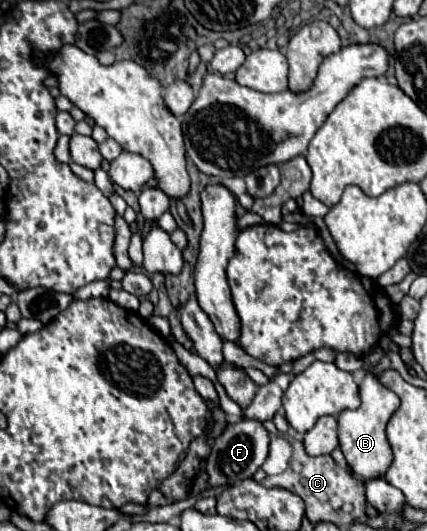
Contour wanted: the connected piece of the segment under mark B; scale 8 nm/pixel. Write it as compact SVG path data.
M366 372L362 384L360 384L360 398L362 404L356 410L344 410L338 416L338 440L340 440L340 448L346 456L346 462L352 470L354 476L362 478L362 480L370 480L376 476L382 476L390 462L392 462L392 450L390 444L386 440L386 424L392 418L394 410L400 406L400 398L386 388L378 374L374 372Z

